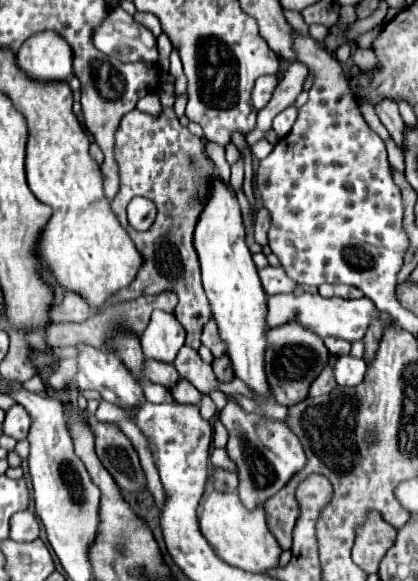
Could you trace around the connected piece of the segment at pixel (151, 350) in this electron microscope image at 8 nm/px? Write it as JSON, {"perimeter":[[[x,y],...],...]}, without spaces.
{"perimeter":[[[153,311],[147,329],[141,333],[141,349],[145,359],[173,363],[177,351],[185,345],[185,329],[173,313]]]}

